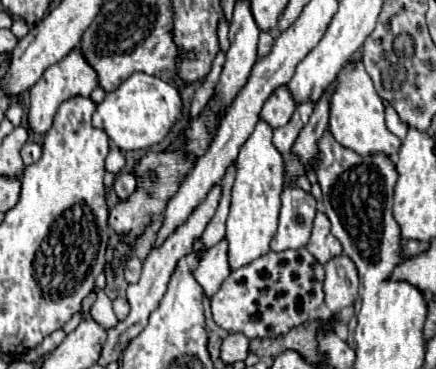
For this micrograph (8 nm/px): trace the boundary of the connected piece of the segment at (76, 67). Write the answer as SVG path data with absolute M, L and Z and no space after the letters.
M74 48L66 58L62 58L60 62L52 64L44 74L42 78L30 88L30 106L28 106L28 126L32 132L36 134L46 134L52 126L52 120L54 120L54 114L58 110L58 106L74 96L84 96L88 98L90 92L98 86L98 80L96 80L96 72L88 66L88 62L84 60L84 56L80 54L78 48Z

